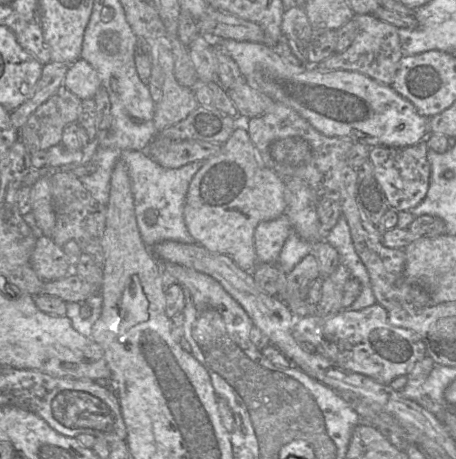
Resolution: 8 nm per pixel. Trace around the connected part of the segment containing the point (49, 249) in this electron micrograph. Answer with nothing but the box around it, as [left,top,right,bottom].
[30,235,72,282]

